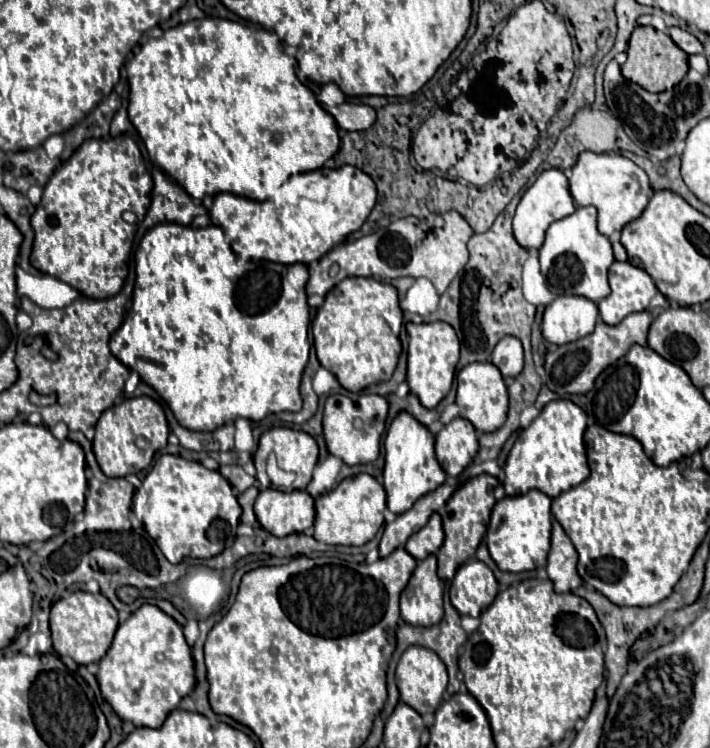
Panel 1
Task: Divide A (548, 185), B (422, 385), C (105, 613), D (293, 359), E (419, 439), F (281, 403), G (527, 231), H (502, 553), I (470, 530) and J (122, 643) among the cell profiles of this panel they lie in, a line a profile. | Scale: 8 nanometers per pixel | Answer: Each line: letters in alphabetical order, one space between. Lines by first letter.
A G
B
C
D F
E
H
I
J

